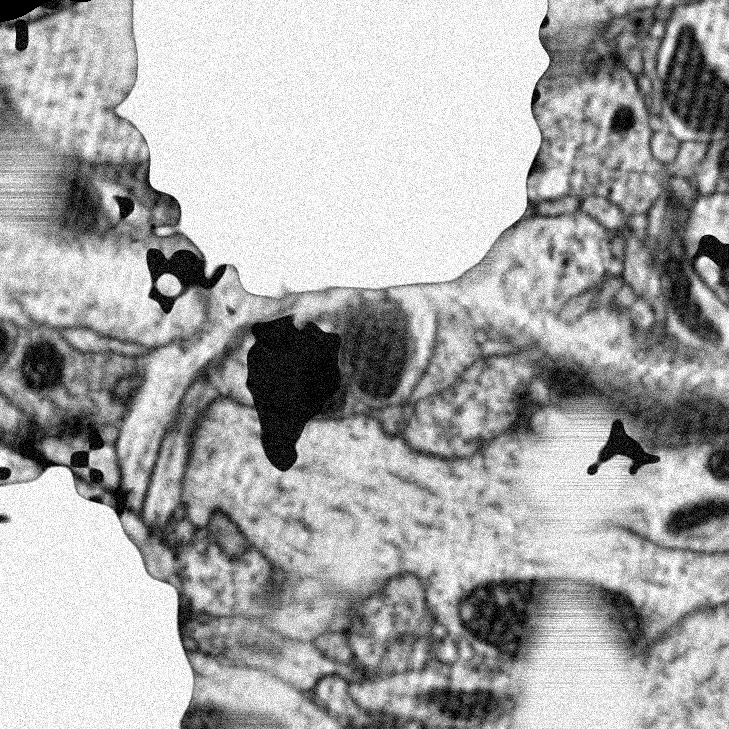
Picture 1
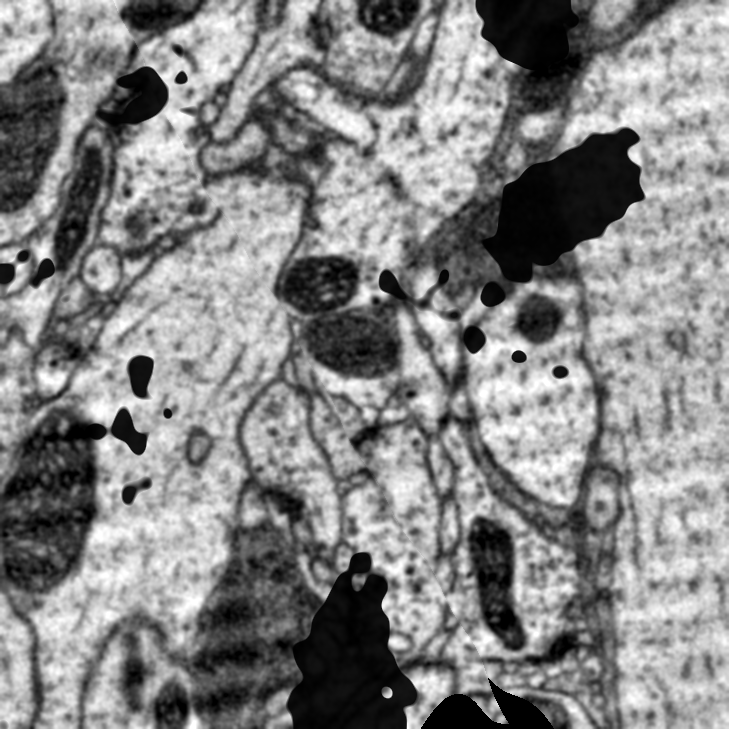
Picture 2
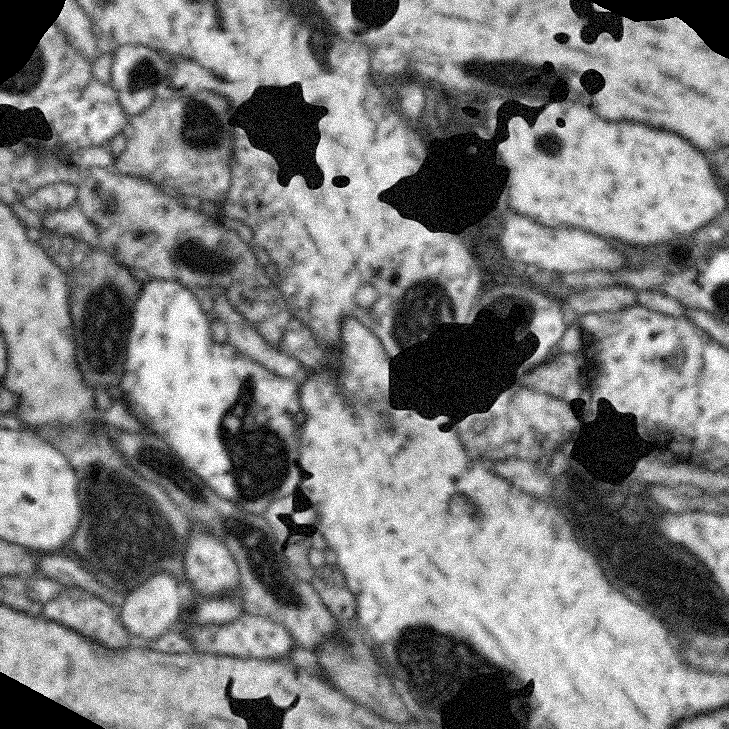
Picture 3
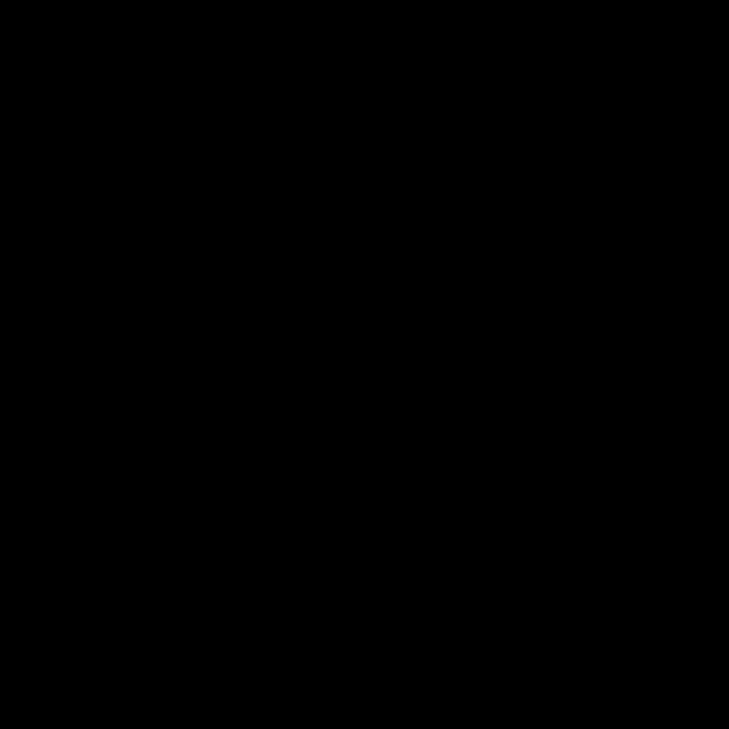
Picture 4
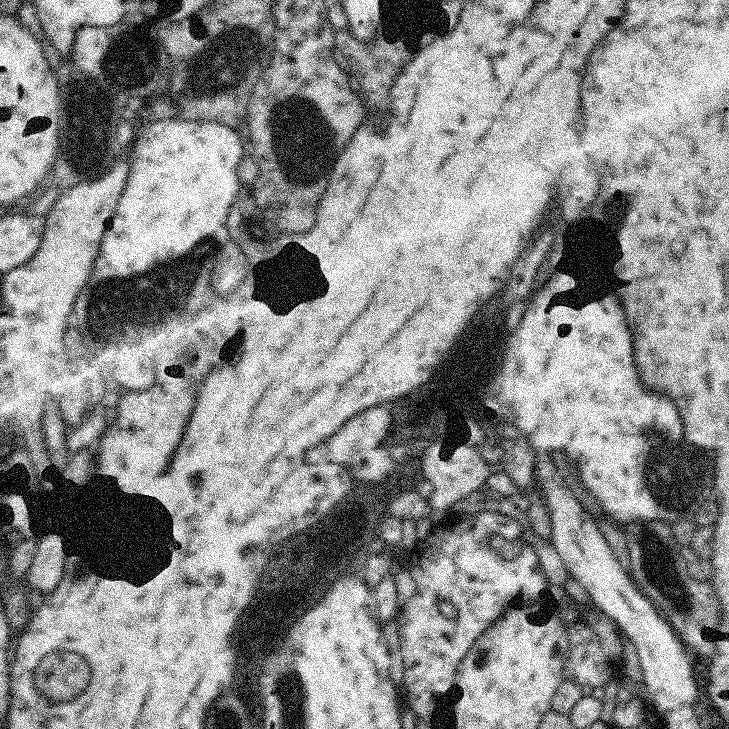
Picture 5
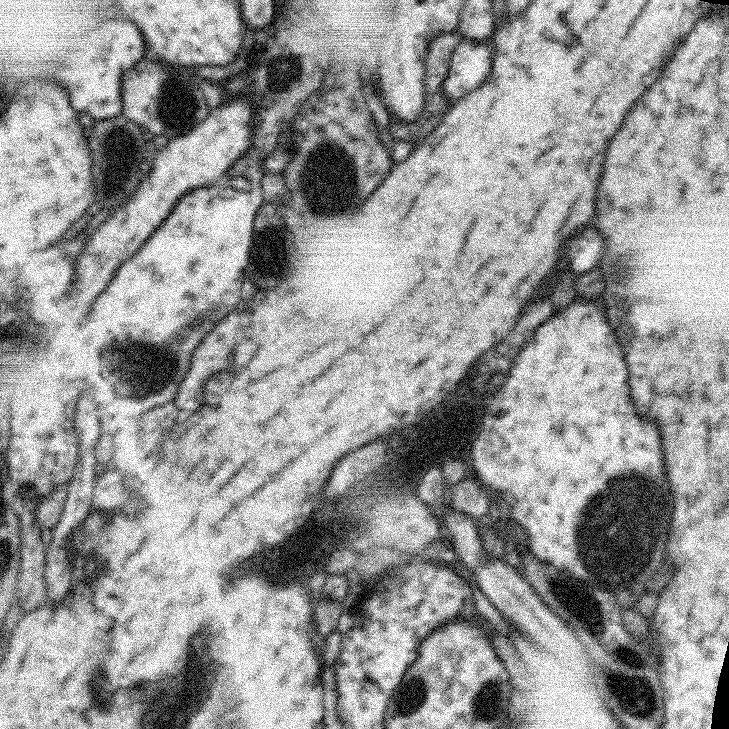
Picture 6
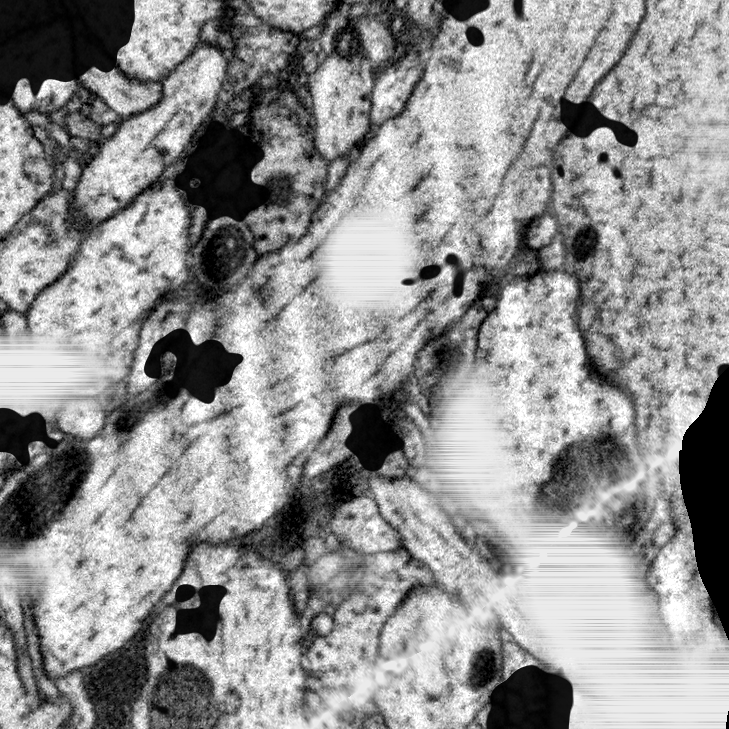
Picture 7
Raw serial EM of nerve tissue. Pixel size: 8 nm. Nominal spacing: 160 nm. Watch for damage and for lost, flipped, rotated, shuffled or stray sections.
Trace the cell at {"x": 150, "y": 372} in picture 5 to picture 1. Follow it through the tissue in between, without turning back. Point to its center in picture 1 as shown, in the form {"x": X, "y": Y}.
{"x": 307, "y": 619}

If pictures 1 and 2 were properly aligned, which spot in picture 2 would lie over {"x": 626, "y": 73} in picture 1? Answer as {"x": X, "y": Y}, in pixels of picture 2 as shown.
{"x": 558, "y": 655}

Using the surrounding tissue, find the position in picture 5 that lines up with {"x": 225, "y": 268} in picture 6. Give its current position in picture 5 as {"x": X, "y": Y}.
{"x": 207, "y": 214}

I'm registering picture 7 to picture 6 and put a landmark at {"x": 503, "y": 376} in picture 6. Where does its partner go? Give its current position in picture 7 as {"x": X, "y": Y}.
{"x": 457, "y": 373}

